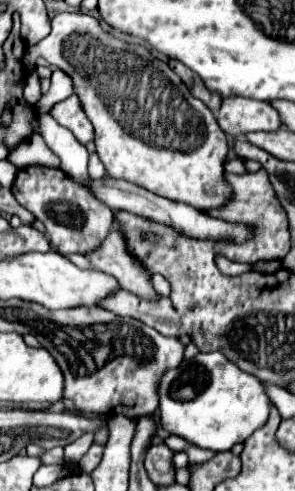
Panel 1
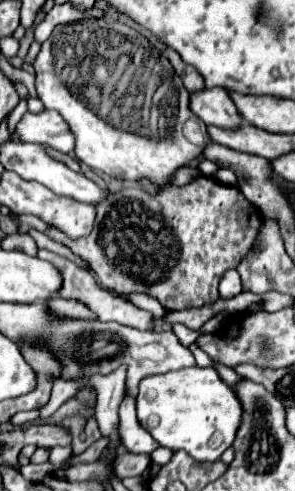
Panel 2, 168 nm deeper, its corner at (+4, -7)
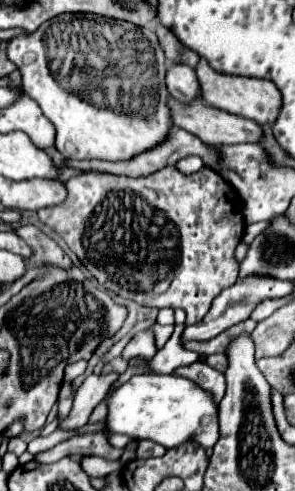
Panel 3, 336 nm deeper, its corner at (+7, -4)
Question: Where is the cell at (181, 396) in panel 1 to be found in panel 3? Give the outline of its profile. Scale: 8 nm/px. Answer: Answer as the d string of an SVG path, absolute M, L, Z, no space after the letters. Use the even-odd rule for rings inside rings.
M135 375L121 387L117 387L107 397L107 417L105 417L105 429L109 433L123 433L133 439L151 439L167 449L181 445L185 441L195 439L199 445L213 447L219 439L219 425L217 425L217 405L205 393L199 385L193 385L193 381L179 377L179 375Z

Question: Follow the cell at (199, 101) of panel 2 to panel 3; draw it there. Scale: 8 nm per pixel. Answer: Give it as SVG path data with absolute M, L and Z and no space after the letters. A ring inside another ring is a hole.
M183 63L169 65L165 73L165 83L167 83L169 95L177 101L193 101L193 97L199 95L195 69L191 69L189 65L183 65Z

